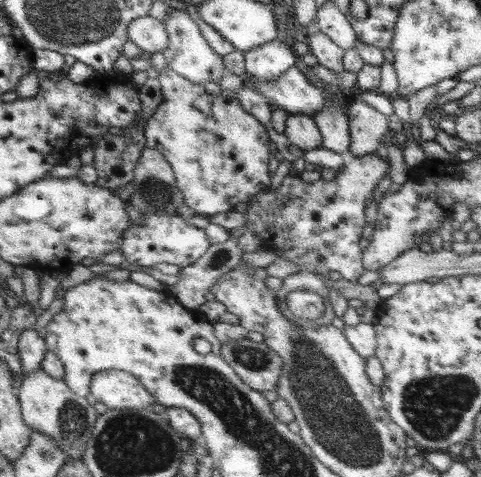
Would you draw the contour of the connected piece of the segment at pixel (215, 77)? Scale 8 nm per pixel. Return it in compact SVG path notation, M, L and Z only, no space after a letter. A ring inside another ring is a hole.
M184 9L172 11L165 23L167 24L168 35L171 37L170 48L164 51L169 68L187 77L195 84L211 85L213 82L219 84L223 76L227 74L223 64L223 57L218 56L207 44L200 33L200 24Z

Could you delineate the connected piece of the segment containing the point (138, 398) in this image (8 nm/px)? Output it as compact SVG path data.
M103 370L95 375L92 392L95 398L114 408L143 408L159 403L159 398L140 380L125 370Z

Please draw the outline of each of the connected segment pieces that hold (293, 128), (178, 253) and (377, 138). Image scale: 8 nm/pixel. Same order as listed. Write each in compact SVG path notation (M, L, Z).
M290 113L284 129L286 138L303 151L321 147L321 132L310 115Z
M146 213L143 223L132 223L127 230L121 251L130 263L144 267L155 267L156 264L167 262L186 268L200 260L211 246L204 229L190 225L187 219L180 215L157 215Z
M357 95L345 105L345 113L349 121L351 136L349 152L352 157L376 152L378 146L382 144L382 138L389 130L388 116L367 106Z

